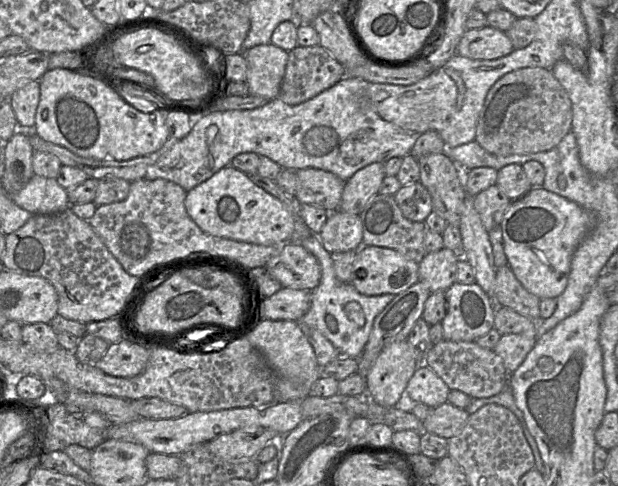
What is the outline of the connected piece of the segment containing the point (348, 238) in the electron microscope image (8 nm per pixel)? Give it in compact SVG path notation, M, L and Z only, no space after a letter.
M332 212L318 236L329 253L358 251L363 246L360 215Z

